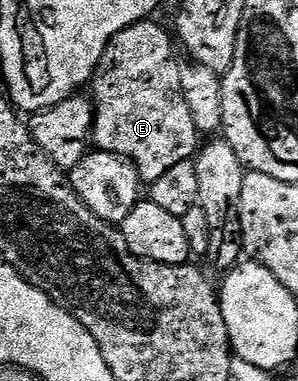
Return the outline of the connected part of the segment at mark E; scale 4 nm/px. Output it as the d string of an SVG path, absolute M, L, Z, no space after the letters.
M153 19L140 21L112 37L91 82L94 107L92 144L97 144L94 146L100 152L114 153L115 156L130 161L137 169L137 176L145 183L159 179L164 173L171 171L175 163L190 160L199 149L195 119L191 119L191 107L187 107L187 99L181 86L181 65L173 58L174 38L171 33L169 38L168 31L155 22Z

